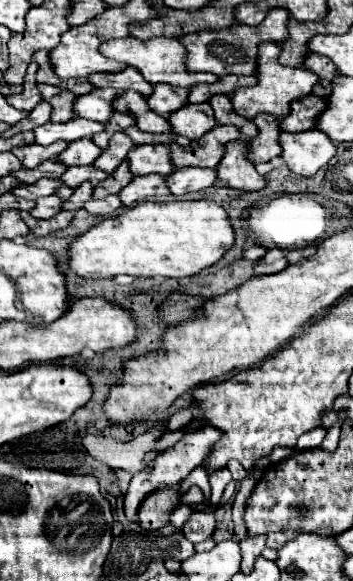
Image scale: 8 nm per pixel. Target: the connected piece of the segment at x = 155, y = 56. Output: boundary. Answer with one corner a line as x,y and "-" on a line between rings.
123,37
123,39
111,39
99,47
103,55
121,61
125,65
135,67
149,83
169,83
175,87
191,87
197,83
215,83
217,75
213,73
191,73
185,69
185,49
177,39
147,39
139,41
135,37

